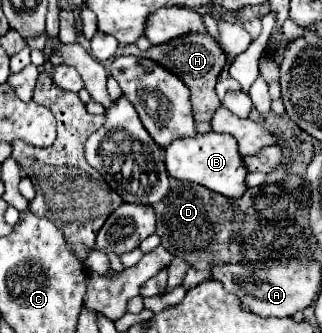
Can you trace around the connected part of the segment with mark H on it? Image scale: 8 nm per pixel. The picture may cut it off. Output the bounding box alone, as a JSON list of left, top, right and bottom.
[122,32,226,122]

